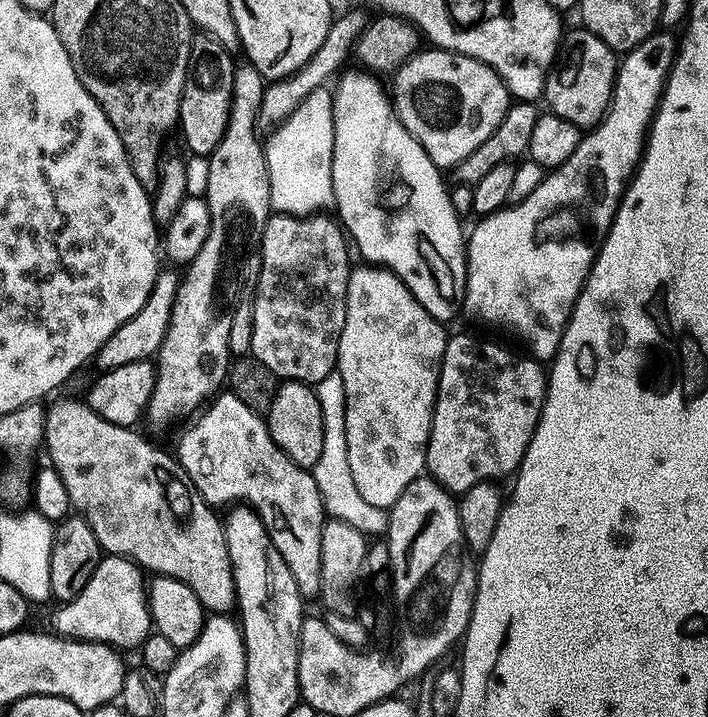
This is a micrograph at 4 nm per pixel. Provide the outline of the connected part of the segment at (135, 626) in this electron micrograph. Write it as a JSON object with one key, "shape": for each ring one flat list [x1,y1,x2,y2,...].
{"shape":[[105,555,98,570,94,570,94,578,90,578,90,586,74,602,57,607,52,616,55,635,66,640,85,640,87,644,108,644,117,650,139,649,154,632,143,575,140,565,125,556]]}

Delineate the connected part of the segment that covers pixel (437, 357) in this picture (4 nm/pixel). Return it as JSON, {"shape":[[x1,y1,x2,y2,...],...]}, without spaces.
{"shape":[[375,266,360,267,353,271,350,282,346,330,342,330,338,365,348,403,346,442,350,474,354,474,358,494,362,494,370,506,390,510,404,497,406,490,410,490,412,483,425,475,428,467,432,415,450,332,420,305,418,298,393,272]]}

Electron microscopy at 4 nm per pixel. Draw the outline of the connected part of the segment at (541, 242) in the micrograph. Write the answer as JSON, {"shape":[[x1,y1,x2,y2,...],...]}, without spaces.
{"shape":[[660,30,656,35,652,36,646,42,642,42,630,53,627,53,619,61,618,71,616,74,616,90,612,105,608,111,608,116,597,128,591,129,581,139,578,150,574,150,574,158,570,158,570,162,566,162,560,168,555,169,548,174,542,184,538,186,534,194,530,194,525,200,513,203,502,212,495,212,492,216,483,217,479,221,480,225,476,229,471,229,470,239,467,241,468,250,468,296,464,300,464,306,467,315,472,315,474,319,481,320,484,324,493,324,496,328,505,328,508,332,513,332,516,336,521,336,528,343,528,348,533,357,540,362,555,361,556,355,560,353,562,346,562,338,568,329,570,318,576,309,576,303,584,292,584,288,588,284,588,275,592,272,592,267,596,264,598,255,598,242,603,242,608,236,606,226,606,212,592,212,592,200,594,204,600,204,600,200,596,198,596,192,604,190,604,182,606,180,606,170,610,170,610,162,618,162,618,160,643,160,644,150,648,147,648,134,652,130,652,121,656,118,656,112,660,109,660,102,664,98,664,87,668,84,668,76,672,73,672,68,676,64,676,53,678,51,678,40,671,31]]}

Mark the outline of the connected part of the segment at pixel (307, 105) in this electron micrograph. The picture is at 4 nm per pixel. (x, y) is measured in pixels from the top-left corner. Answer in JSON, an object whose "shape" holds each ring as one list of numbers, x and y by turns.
{"shape":[[327,87,314,90,286,123,271,133,266,144,270,182,272,183,272,206,285,216,315,216,331,209,336,203,332,163,336,122,336,102]]}

